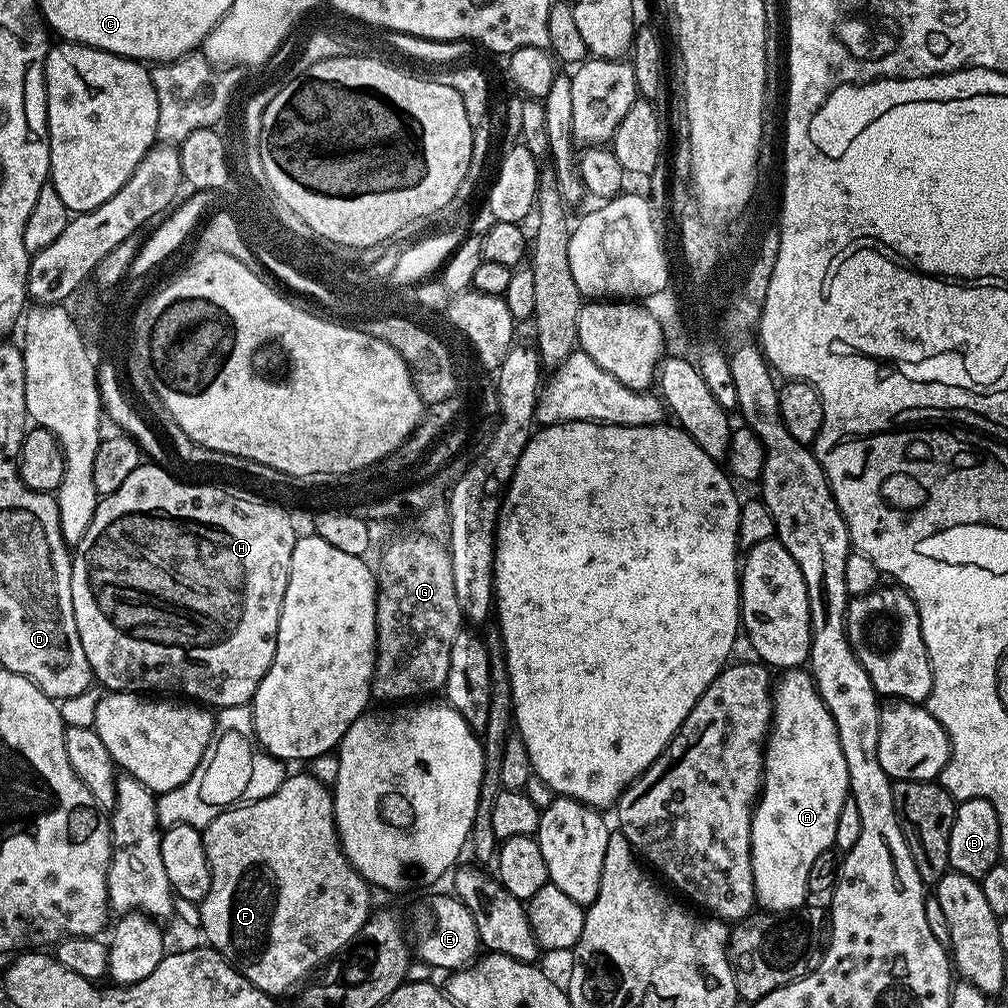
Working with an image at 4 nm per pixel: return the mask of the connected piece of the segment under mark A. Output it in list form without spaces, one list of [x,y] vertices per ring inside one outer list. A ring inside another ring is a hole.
[[[803,667],[790,668],[779,673],[774,684],[774,691],[770,696],[772,706],[772,718],[770,731],[764,745],[764,779],[762,781],[762,795],[755,805],[752,813],[752,829],[750,830],[750,846],[752,847],[752,878],[756,891],[756,904],[765,912],[779,912],[792,914],[795,908],[804,908],[808,895],[808,879],[810,878],[810,866],[820,856],[825,855],[834,845],[834,826],[838,826],[838,814],[842,814],[842,806],[850,798],[848,791],[848,775],[846,774],[846,758],[842,758],[842,742],[838,742],[838,726],[834,726],[834,718],[826,710],[826,702],[818,694],[816,684],[812,680],[811,671]]]

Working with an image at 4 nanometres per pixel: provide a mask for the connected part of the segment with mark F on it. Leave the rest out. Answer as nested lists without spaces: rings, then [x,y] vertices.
[[[307,771],[300,772],[297,776],[288,774],[285,775],[282,786],[274,794],[261,800],[237,804],[234,808],[225,808],[218,814],[218,818],[214,818],[214,822],[210,822],[207,828],[203,829],[206,858],[210,862],[210,888],[204,900],[198,904],[201,914],[199,931],[204,932],[205,938],[208,939],[205,941],[215,948],[240,975],[245,976],[258,990],[273,998],[283,997],[283,992],[290,991],[307,972],[315,973],[321,966],[339,957],[340,953],[364,931],[364,926],[368,923],[368,917],[374,908],[372,896],[368,893],[370,891],[368,881],[348,861],[344,848],[340,844],[340,835],[336,832],[336,811],[332,805],[333,799],[329,785],[318,782],[318,778],[314,778]]]

